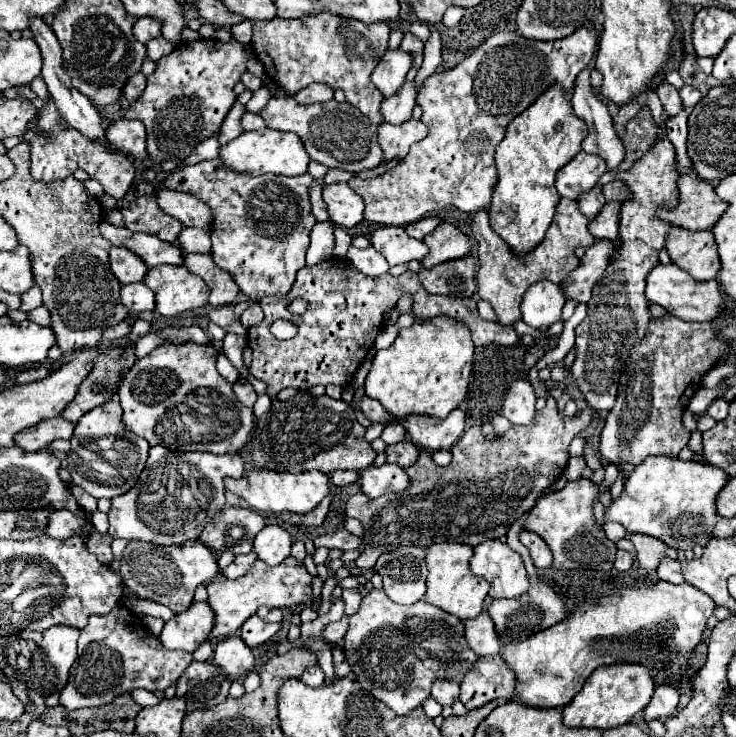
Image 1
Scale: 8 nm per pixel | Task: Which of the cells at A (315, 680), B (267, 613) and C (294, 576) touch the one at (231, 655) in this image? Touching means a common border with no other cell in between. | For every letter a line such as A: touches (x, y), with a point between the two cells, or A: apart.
A: apart
B: apart
C: touches (224, 636)

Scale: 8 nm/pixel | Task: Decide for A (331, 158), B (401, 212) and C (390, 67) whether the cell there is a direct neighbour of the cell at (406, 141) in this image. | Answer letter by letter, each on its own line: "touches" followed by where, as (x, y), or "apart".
A: touches (380, 145)
B: touches (420, 139)
C: apart

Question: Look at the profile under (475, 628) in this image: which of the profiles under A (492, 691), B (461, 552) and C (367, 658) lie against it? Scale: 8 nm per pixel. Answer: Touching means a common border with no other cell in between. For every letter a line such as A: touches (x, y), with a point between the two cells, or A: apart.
A: touches (490, 655)
B: touches (472, 618)
C: touches (467, 642)

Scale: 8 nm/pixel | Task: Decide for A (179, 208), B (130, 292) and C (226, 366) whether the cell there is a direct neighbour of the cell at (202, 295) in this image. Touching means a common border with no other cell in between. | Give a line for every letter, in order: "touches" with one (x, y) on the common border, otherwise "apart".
A: apart
B: touches (152, 292)
C: apart

